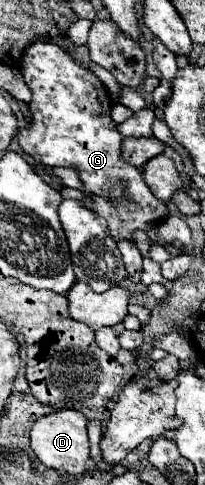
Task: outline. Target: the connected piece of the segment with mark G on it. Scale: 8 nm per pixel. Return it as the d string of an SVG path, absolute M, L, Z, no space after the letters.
M37 40L35 44L29 44L23 52L21 74L23 74L25 84L31 88L31 94L33 94L33 98L29 102L31 122L27 124L27 128L21 128L17 132L17 142L19 142L21 150L25 154L29 154L39 164L75 168L79 172L79 180L83 184L83 194L85 194L81 204L107 220L109 234L115 238L115 242L121 242L121 240L133 242L135 240L133 234L137 230L147 232L147 228L151 224L159 224L161 220L165 220L171 214L167 204L157 200L151 194L149 186L143 180L143 168L131 166L121 158L123 136L117 132L117 124L111 118L113 100L109 98L107 88L101 84L101 80L93 72L79 66L57 44Z

